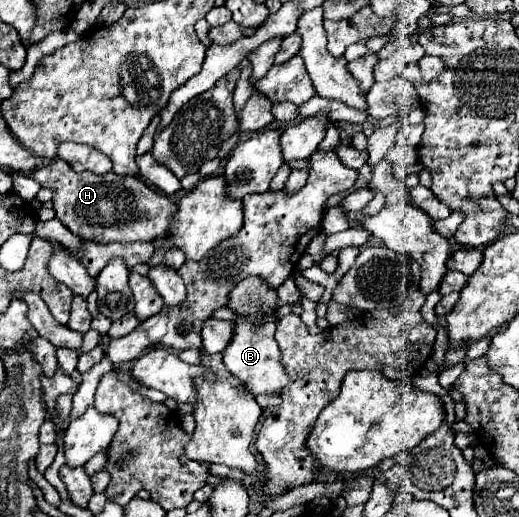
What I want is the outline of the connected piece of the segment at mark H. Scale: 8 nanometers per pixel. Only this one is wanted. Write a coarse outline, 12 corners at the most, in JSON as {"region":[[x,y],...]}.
{"region":[[31,174],[81,240],[151,242],[177,214],[137,176]]}

